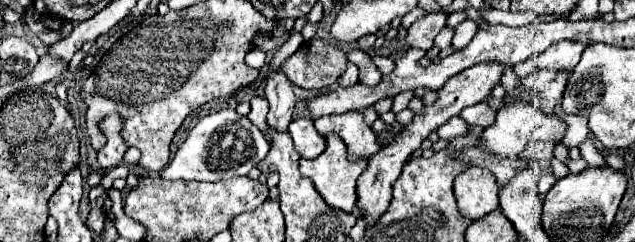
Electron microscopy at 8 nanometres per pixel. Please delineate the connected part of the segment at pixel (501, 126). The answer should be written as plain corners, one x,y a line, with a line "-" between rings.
516,101
512,107
500,109
496,115
494,125
486,127
480,137
480,151
496,155
496,157
510,157
516,159
524,151
524,147
530,141
560,141
564,137
566,123
560,119
550,119
534,105
528,105
524,101

